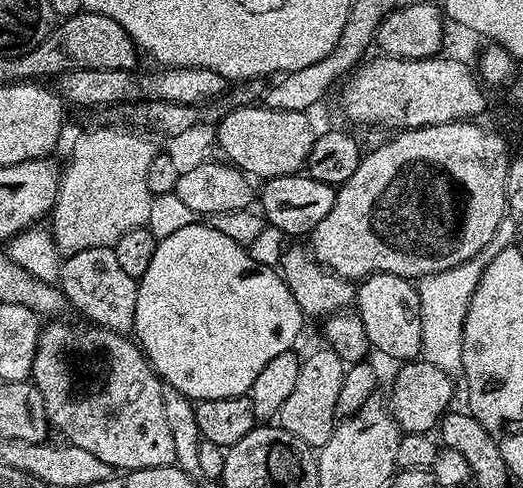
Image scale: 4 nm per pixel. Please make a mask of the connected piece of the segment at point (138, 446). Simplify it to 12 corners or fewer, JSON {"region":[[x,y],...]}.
{"region":[[42,330],[31,382],[72,446],[174,466],[163,383],[132,338]]}

